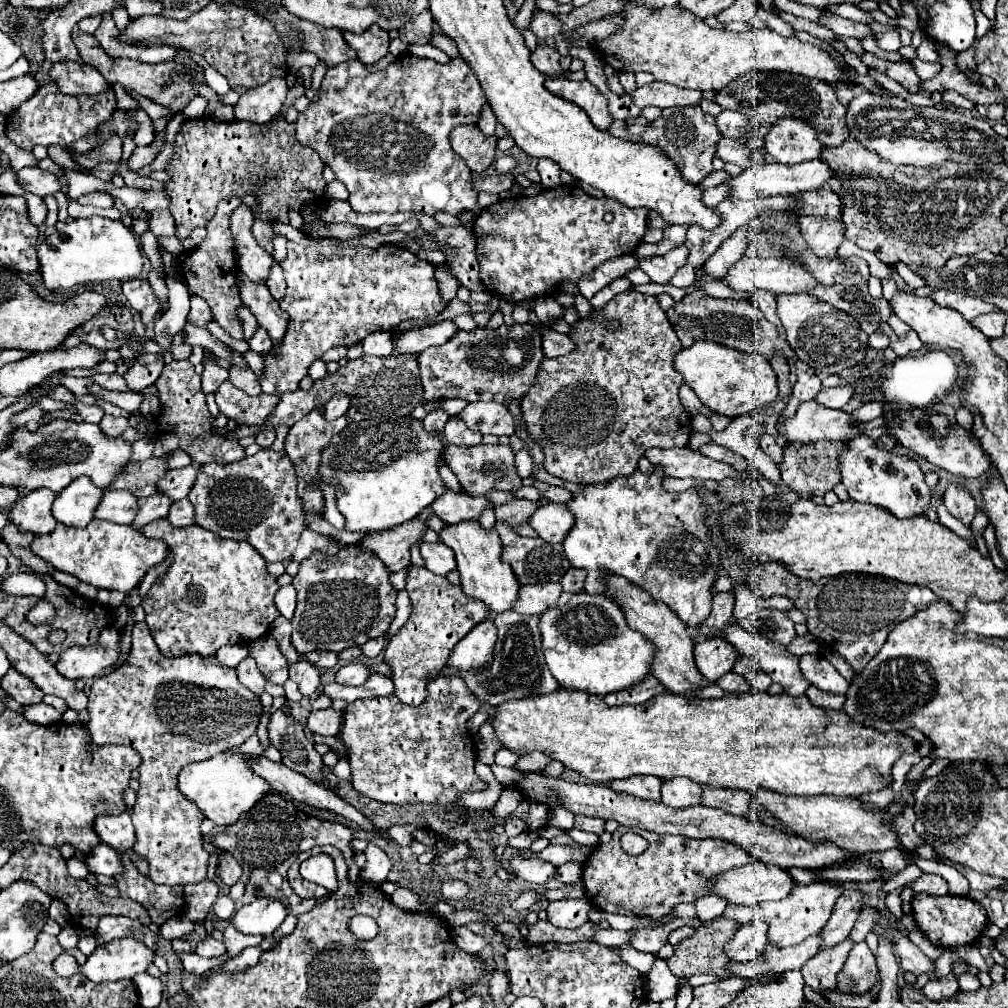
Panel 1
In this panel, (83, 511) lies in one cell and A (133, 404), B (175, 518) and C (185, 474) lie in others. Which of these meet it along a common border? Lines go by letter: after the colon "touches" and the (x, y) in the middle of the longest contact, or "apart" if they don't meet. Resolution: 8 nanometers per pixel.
A: apart
B: apart
C: apart

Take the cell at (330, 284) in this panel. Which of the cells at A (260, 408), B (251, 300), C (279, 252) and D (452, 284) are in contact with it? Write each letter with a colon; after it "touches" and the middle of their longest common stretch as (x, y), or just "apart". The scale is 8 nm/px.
A: touches (273, 393)
B: touches (288, 322)
C: touches (286, 253)
D: touches (438, 286)

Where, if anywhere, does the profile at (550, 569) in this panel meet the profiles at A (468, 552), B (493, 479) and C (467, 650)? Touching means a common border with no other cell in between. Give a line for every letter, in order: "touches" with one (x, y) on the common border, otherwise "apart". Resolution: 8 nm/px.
A: touches (503, 560)
B: apart
C: apart

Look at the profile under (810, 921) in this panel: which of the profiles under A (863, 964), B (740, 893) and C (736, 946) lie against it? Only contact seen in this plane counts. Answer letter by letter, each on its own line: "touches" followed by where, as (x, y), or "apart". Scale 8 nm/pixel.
A: apart
B: touches (774, 900)
C: touches (765, 923)

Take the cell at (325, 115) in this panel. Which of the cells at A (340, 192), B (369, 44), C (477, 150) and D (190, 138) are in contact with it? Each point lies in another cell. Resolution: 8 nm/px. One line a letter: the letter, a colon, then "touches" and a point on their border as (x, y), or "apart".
A: touches (345, 187)
B: touches (361, 61)
C: touches (457, 153)
D: touches (307, 145)

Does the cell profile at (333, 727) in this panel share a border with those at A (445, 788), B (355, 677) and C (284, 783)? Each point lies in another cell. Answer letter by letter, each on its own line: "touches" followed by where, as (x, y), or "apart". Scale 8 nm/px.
A: touches (342, 722)
B: apart
C: apart

